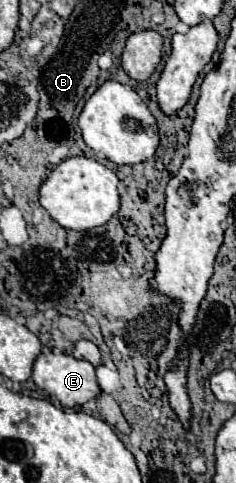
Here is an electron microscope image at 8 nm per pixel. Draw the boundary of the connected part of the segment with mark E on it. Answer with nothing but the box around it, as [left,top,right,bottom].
[32,352,100,408]

